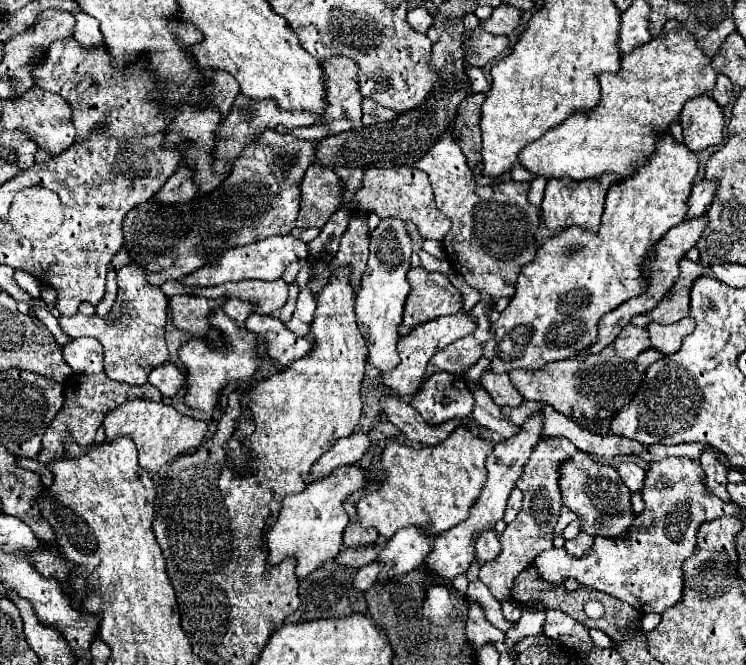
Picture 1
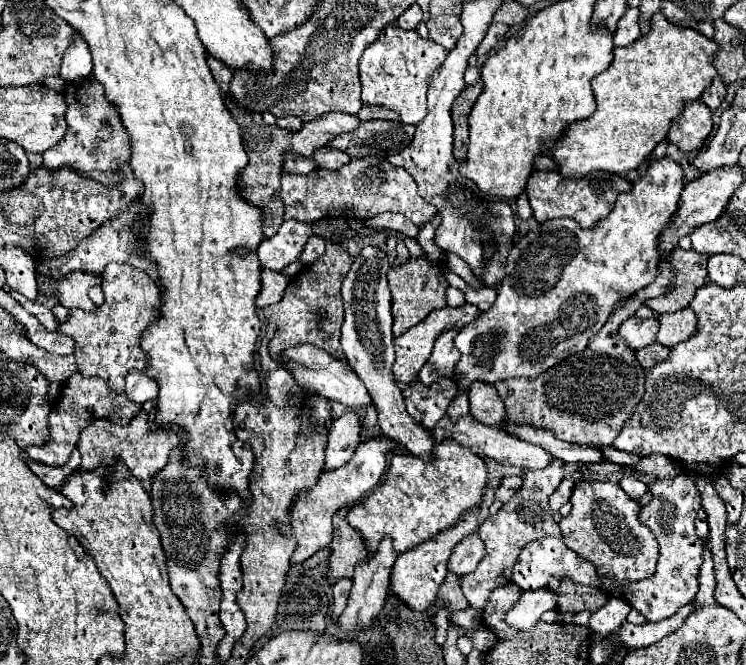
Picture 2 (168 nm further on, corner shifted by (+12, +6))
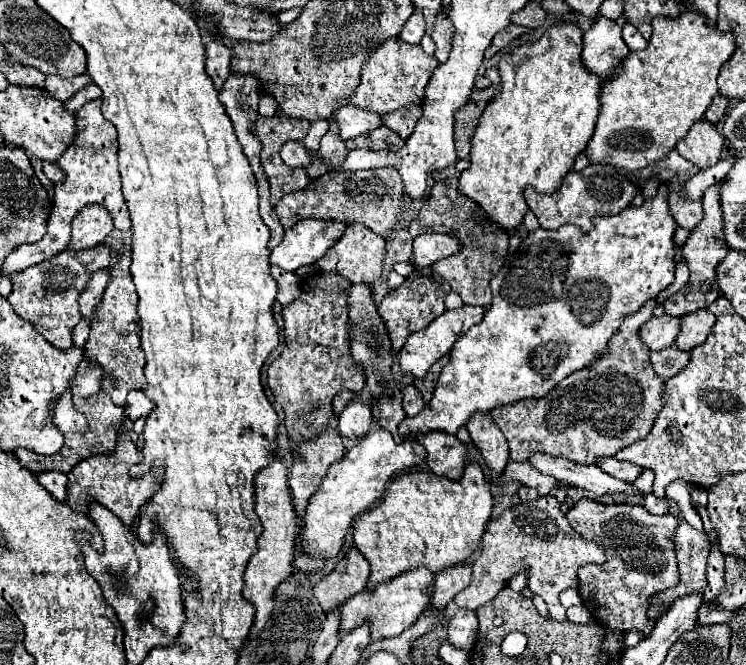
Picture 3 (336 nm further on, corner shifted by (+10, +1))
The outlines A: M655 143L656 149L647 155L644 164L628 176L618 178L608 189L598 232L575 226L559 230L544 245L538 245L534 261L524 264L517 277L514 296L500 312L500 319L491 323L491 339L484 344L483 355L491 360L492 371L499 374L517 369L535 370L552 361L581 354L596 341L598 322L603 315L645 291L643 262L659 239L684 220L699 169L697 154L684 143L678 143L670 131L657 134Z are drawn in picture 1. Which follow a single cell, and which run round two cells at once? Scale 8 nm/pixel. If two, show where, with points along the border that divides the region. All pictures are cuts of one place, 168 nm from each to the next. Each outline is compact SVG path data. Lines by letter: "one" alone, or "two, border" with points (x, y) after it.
A: one

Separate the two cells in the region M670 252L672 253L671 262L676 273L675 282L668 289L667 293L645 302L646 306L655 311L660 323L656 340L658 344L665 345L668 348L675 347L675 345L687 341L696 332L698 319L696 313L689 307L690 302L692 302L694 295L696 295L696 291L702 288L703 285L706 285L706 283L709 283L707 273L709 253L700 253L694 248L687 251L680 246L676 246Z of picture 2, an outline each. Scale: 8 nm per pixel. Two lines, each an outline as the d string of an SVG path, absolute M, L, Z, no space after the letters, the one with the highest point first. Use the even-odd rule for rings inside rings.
M676 246L670 252L676 273L675 282L667 293L645 302L656 315L676 313L689 307L696 291L709 283L707 273L709 253L700 253L694 248L687 251L680 246Z
M690 307L676 313L657 315L657 318L660 328L656 340L658 344L668 348L687 341L696 332L698 319Z

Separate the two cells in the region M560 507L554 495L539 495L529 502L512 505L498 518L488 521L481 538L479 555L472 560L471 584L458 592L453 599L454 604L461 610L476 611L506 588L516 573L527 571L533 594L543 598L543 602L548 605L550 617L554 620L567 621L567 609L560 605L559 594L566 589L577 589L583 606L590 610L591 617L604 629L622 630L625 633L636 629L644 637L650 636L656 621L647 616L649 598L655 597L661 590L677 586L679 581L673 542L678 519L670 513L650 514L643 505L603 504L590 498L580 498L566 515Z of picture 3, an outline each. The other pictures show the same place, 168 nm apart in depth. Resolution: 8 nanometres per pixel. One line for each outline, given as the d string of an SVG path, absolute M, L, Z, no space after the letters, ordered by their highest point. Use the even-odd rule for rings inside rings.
M539 495L529 502L512 505L498 518L488 521L481 538L479 555L472 560L471 584L458 592L453 599L454 604L461 610L476 611L506 588L516 573L527 571L530 588L534 595L546 602L550 617L558 622L567 621L567 609L560 605L559 594L566 589L578 589L577 570L588 563L602 564L607 560L607 555L595 542L586 541L570 527L560 507L554 495Z
M580 498L568 510L566 518L579 536L595 542L607 555L604 563L588 563L577 570L577 591L583 606L604 629L625 633L636 629L644 637L650 636L656 621L647 616L649 598L677 586L679 581L673 542L678 519L670 513L650 514L643 505L603 504L590 498Z

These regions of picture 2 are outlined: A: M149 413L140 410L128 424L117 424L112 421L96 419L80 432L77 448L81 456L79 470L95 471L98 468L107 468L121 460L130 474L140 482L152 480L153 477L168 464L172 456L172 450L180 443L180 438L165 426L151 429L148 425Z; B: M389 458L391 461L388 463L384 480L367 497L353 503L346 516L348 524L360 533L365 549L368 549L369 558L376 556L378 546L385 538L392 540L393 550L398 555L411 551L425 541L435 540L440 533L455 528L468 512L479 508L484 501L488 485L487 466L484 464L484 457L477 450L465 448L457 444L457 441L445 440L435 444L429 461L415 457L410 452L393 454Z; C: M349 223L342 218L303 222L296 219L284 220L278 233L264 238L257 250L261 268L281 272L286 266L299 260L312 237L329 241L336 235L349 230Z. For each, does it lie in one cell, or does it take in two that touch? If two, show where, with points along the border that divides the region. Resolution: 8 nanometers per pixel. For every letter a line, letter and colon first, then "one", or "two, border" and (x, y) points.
A: one
B: one
C: one

